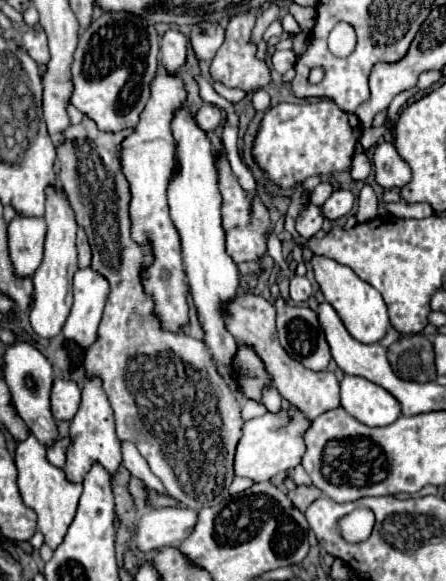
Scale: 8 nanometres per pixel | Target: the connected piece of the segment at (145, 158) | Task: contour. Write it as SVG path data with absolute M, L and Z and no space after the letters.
M161 66L151 80L151 96L139 116L135 130L121 142L121 170L131 188L131 238L137 244L149 244L153 262L141 268L141 286L147 296L153 298L153 314L159 320L161 330L181 332L189 324L189 306L185 282L185 270L181 262L181 240L179 232L169 216L167 186L177 170L175 160L175 138L171 134L171 120L177 110L187 104L187 86L179 74L169 74Z

